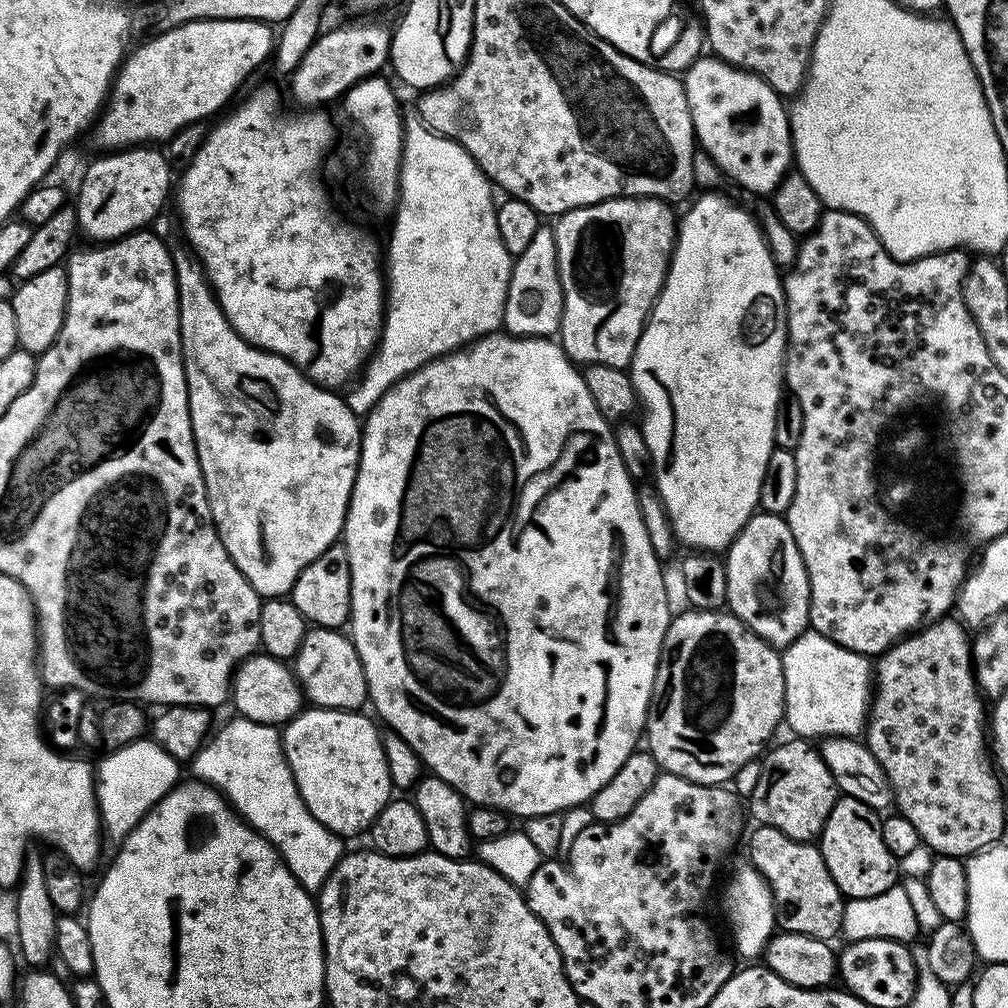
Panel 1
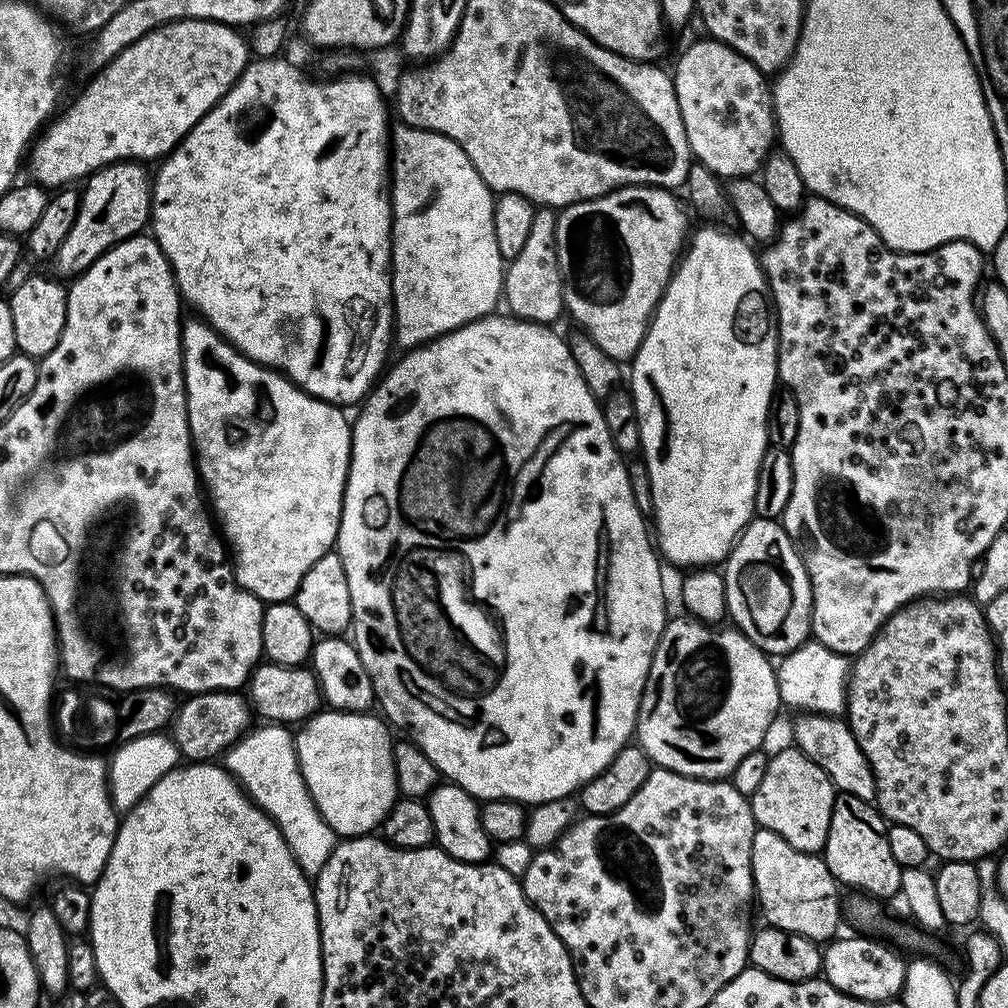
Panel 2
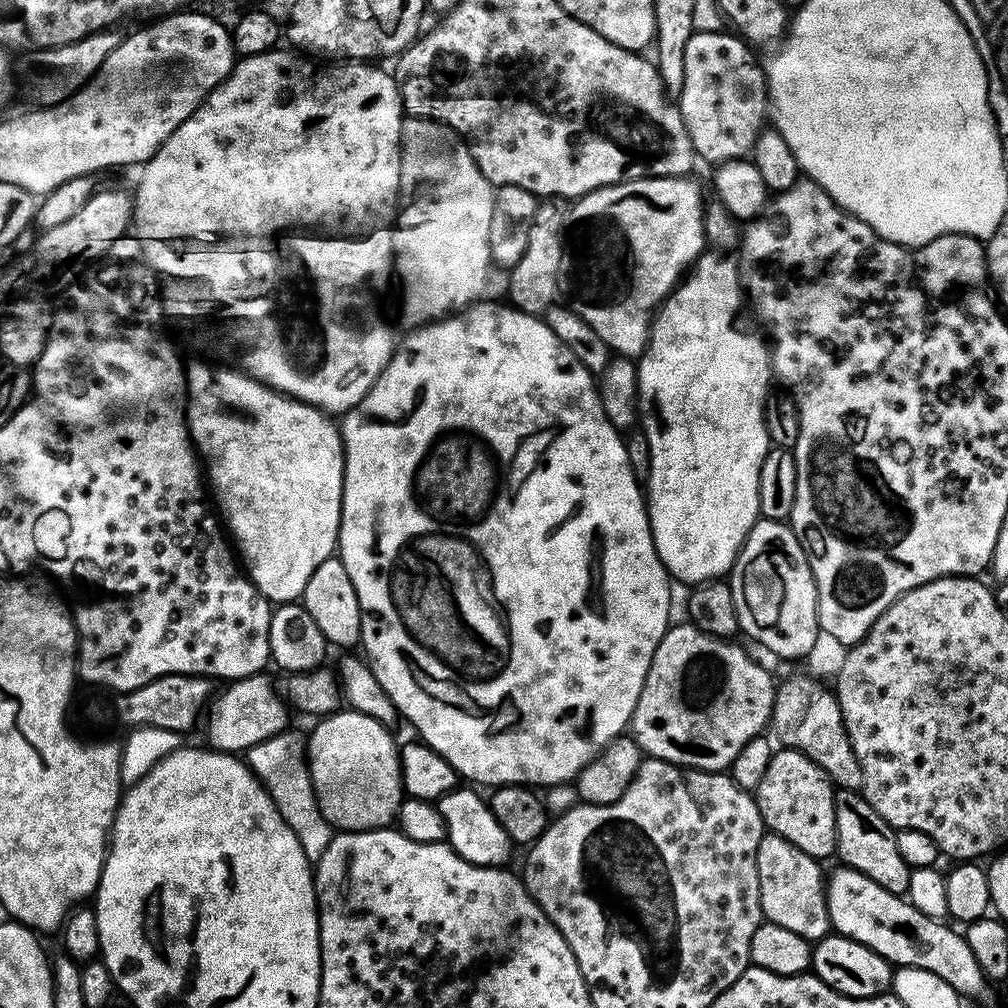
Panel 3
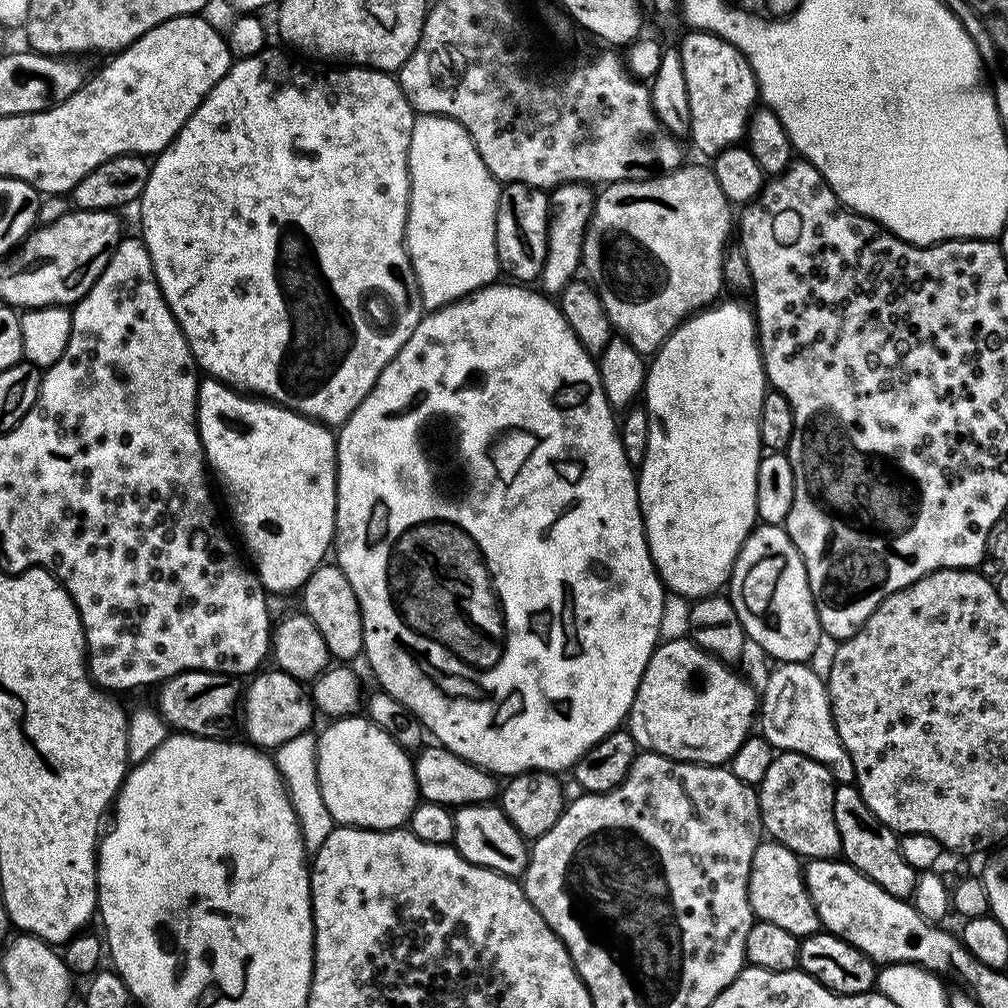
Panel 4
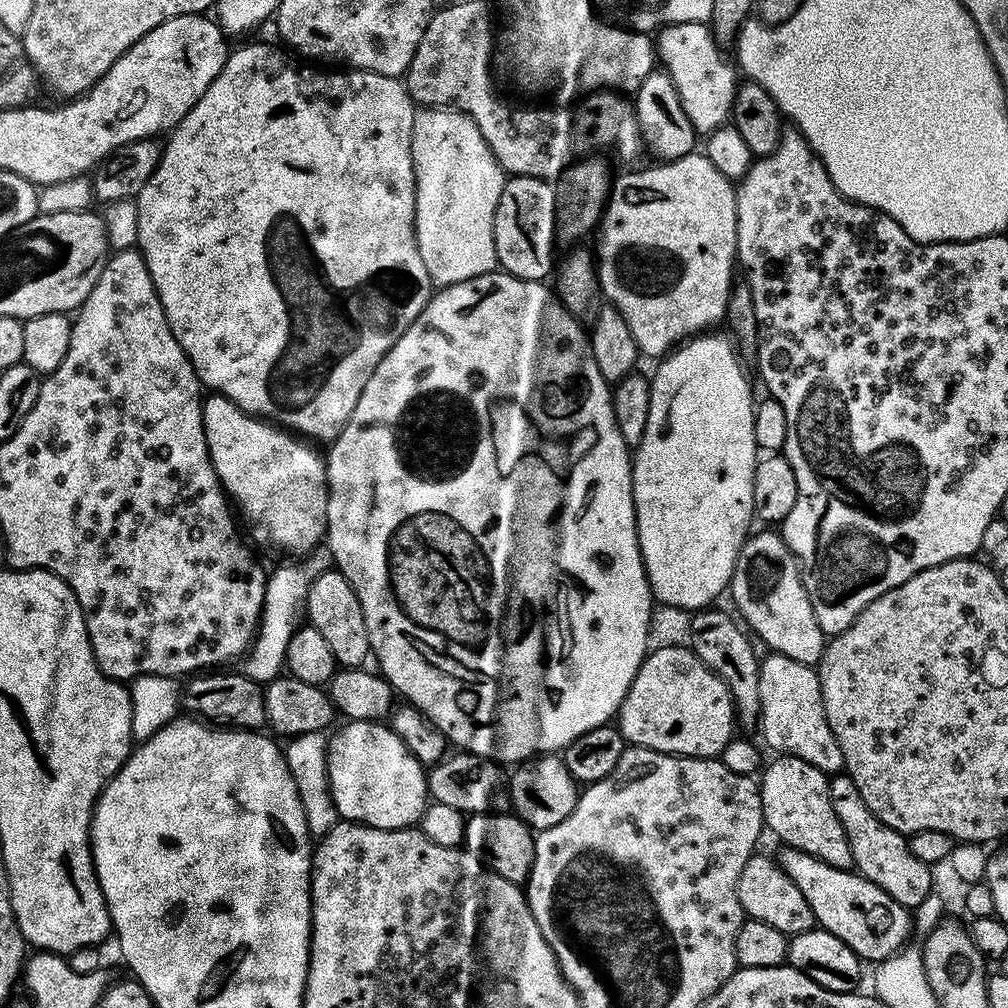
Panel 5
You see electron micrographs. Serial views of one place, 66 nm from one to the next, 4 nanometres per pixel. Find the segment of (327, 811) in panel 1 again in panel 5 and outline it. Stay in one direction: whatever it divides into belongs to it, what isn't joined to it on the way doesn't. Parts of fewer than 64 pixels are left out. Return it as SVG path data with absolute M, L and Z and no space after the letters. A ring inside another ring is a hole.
M353 720L345 723L345 725L345 728L338 729L336 733L333 734L332 732L328 742L328 785L334 798L337 817L344 822L367 824L369 828L390 828L393 830L397 828L412 828L419 821L420 817L423 816L424 809L430 803L425 765L416 760L414 754L410 754L410 750L402 742L402 738L398 738L398 734L394 734L387 723L370 720Z

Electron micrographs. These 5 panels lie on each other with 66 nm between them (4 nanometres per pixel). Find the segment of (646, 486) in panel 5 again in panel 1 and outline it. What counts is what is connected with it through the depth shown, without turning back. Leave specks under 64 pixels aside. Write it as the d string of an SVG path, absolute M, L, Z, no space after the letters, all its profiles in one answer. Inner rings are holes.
M700 194L693 202L692 209L685 216L679 217L672 258L668 261L668 277L664 280L664 288L660 292L660 297L656 299L655 306L652 307L652 313L648 315L648 322L640 335L630 365L630 375L637 397L642 401L642 408L644 404L645 410L648 411L644 416L642 431L646 438L646 446L652 455L654 485L660 493L660 500L672 523L672 533L681 545L689 544L687 546L689 549L703 550L708 554L716 554L727 549L757 511L762 490L762 474L766 474L766 462L770 462L770 454L776 447L774 422L782 395L784 357L788 351L788 315L784 301L784 281L781 269L771 257L761 225L757 217L755 215L752 217L746 209L731 204L724 196L714 195L718 194Z

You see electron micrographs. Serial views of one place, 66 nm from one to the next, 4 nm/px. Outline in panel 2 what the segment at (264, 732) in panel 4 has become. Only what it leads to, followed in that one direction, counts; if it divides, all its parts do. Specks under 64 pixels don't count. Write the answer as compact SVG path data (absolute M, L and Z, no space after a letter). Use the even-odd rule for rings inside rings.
M239 691L202 692L187 700L177 709L170 726L170 734L187 761L210 762L221 757L251 727L252 708Z

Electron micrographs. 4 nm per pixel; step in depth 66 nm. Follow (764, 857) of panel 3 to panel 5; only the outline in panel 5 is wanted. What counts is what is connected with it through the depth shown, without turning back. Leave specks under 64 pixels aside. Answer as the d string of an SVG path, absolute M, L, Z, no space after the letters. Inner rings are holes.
M753 854L746 866L742 866L742 874L738 877L738 902L742 902L742 910L749 920L766 922L766 926L774 926L774 930L782 930L791 938L817 927L814 910L810 910L810 902L802 898L802 890L794 886L794 882L780 869L779 863L768 856Z

